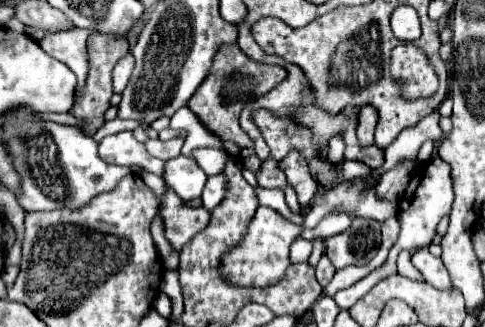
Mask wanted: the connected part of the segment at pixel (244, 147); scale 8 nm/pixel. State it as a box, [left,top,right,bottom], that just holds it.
[188,44,288,158]

